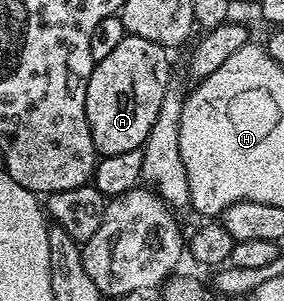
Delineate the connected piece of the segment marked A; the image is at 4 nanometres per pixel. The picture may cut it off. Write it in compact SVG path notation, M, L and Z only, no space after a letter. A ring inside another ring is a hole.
M124 34L121 45L116 45L109 57L96 62L85 93L85 113L93 145L100 156L142 148L149 129L153 129L153 121L157 121L157 109L161 109L167 82L173 77L167 55L166 47L145 41L145 37Z

